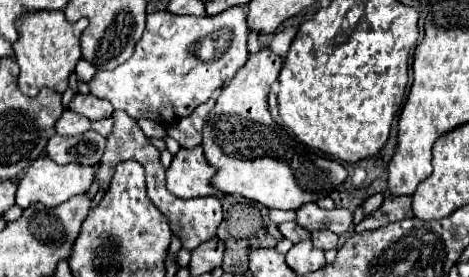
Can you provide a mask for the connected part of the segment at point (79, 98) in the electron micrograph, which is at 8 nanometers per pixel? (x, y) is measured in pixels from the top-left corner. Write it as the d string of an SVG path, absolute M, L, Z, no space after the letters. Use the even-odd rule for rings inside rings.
M77 93L73 97L73 101L69 103L69 109L91 119L91 121L99 121L99 119L105 119L105 117L111 117L113 109L111 109L111 103L105 101L105 99L97 99L93 95L81 95Z

